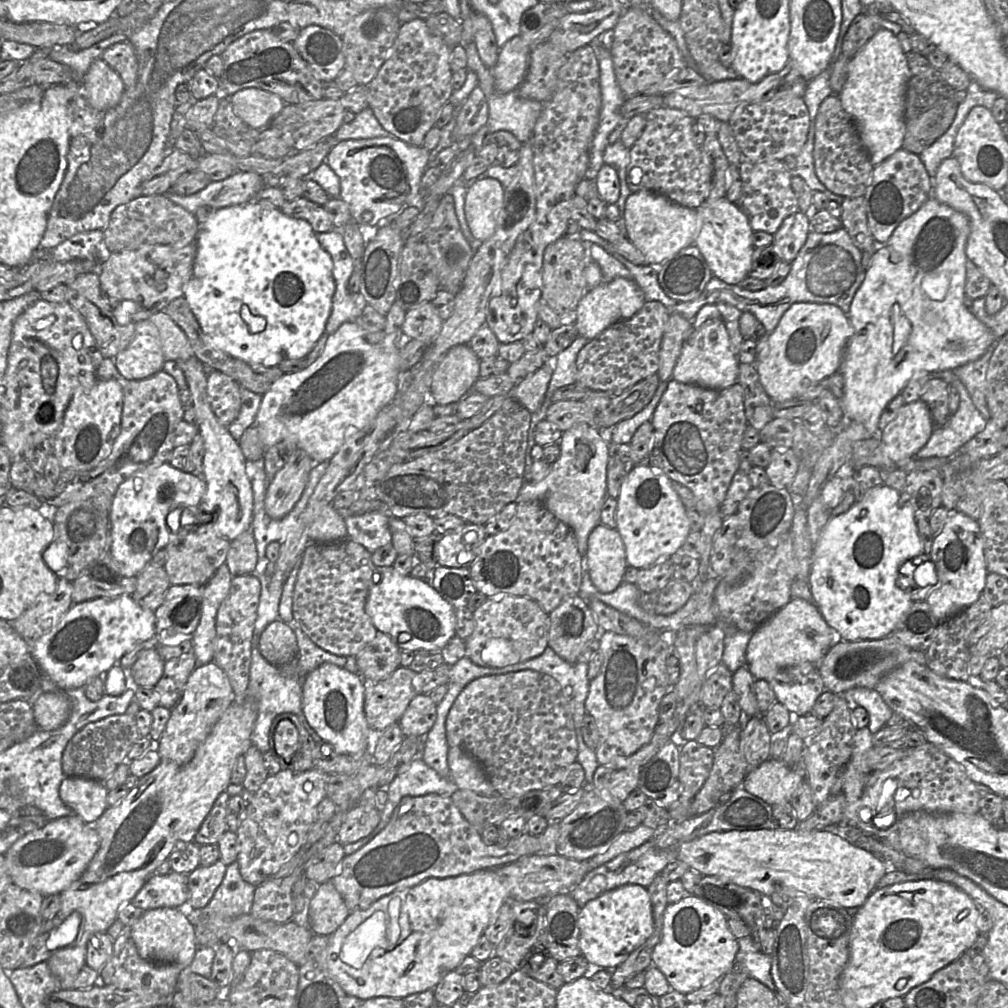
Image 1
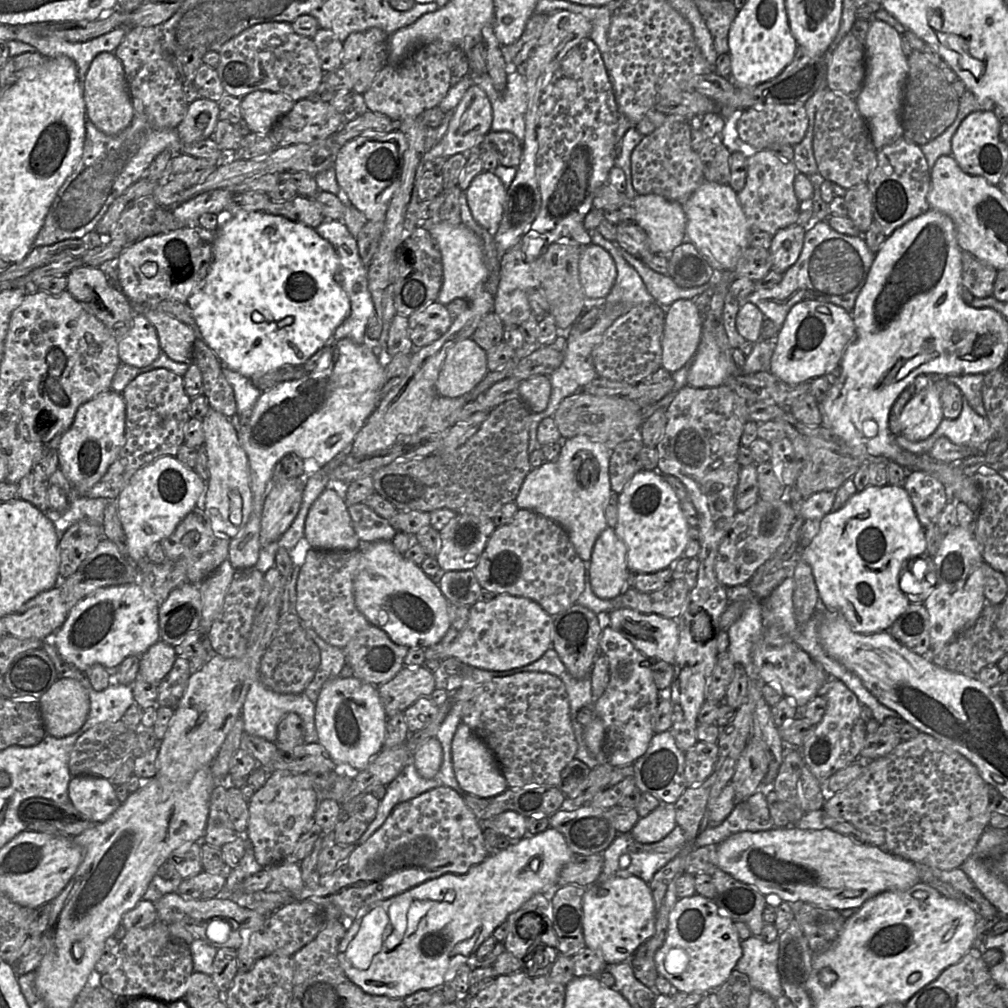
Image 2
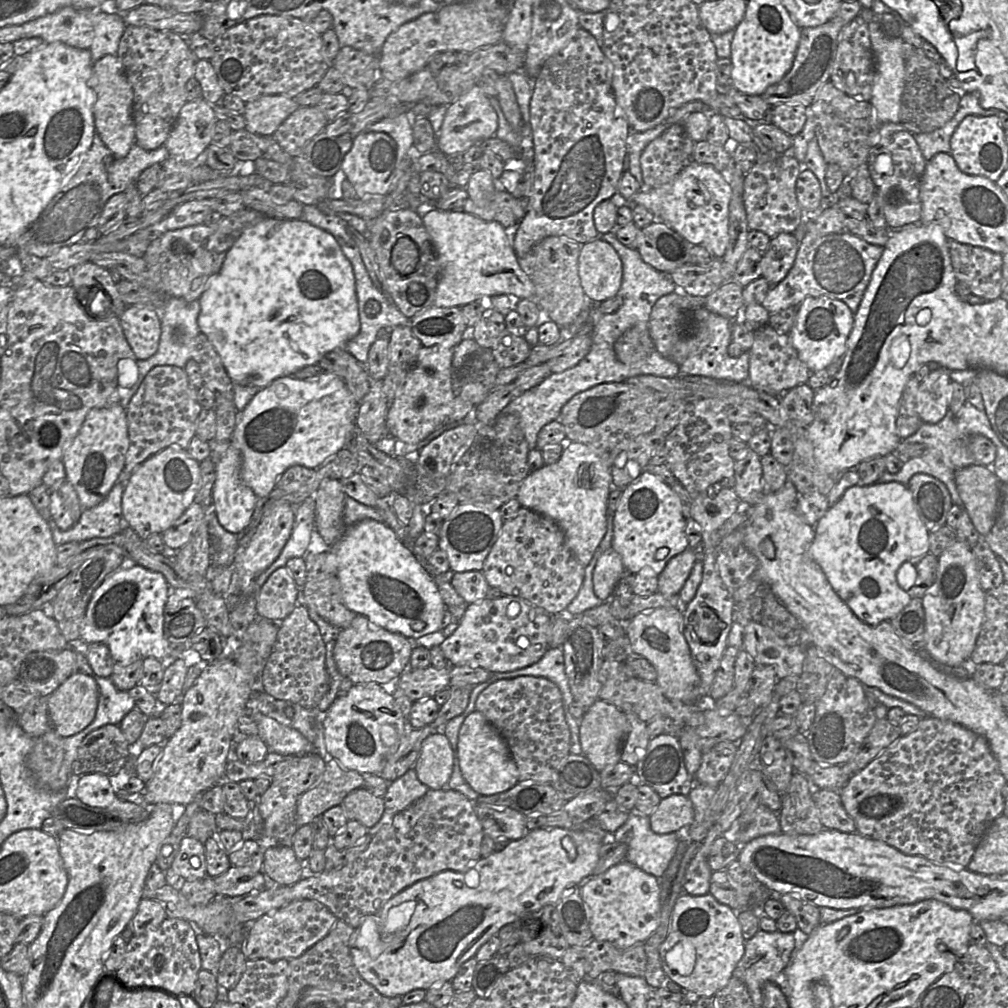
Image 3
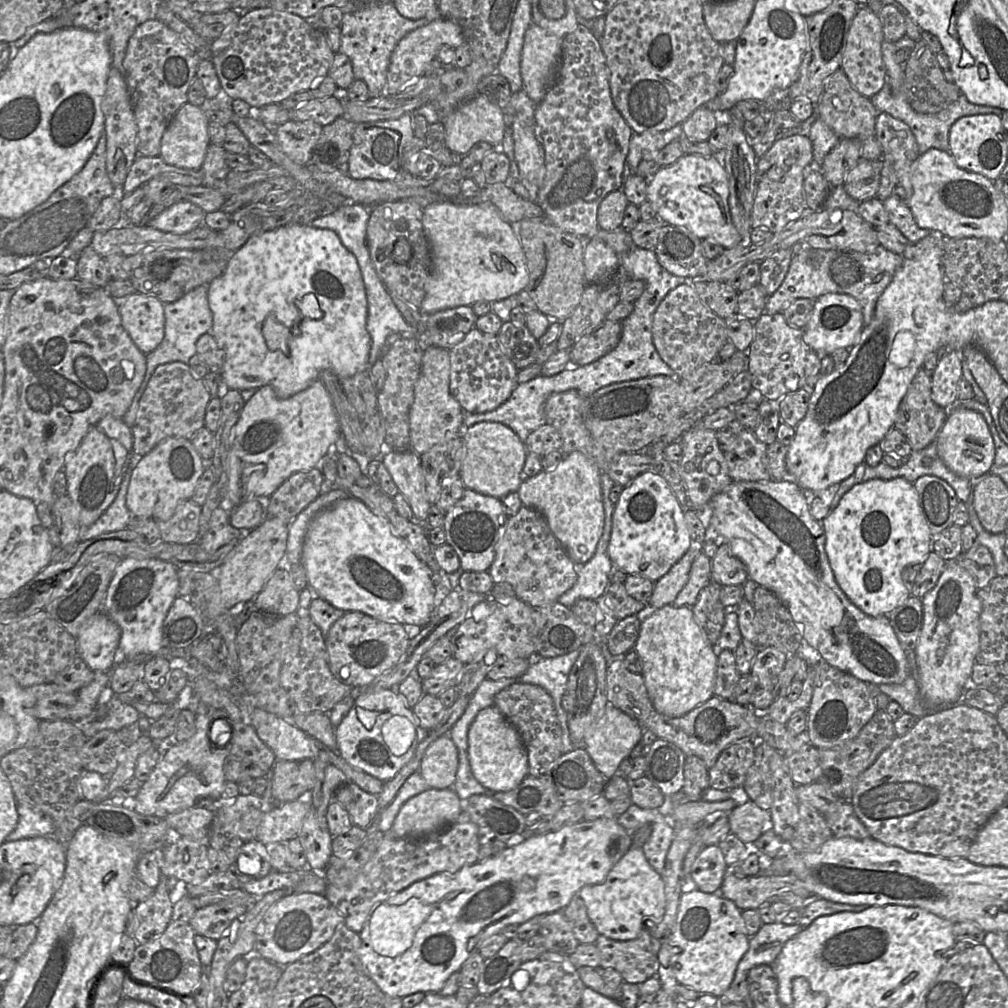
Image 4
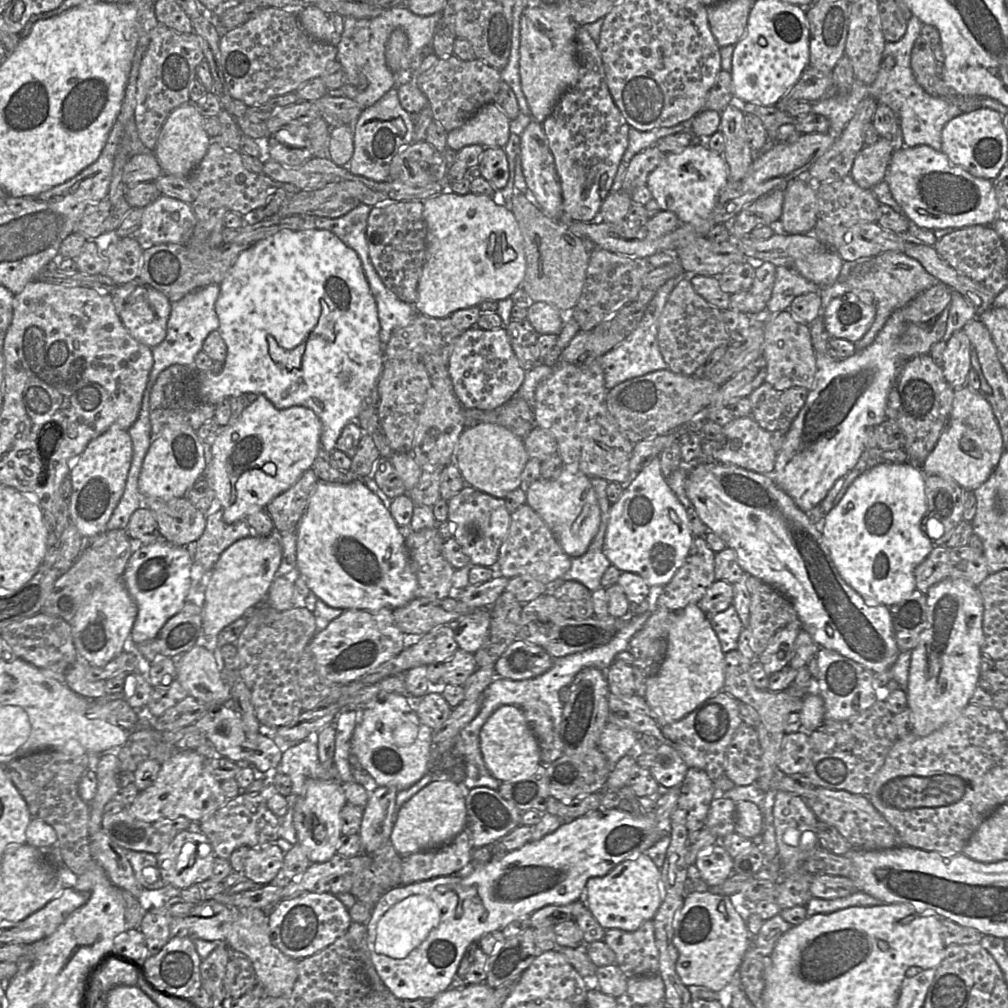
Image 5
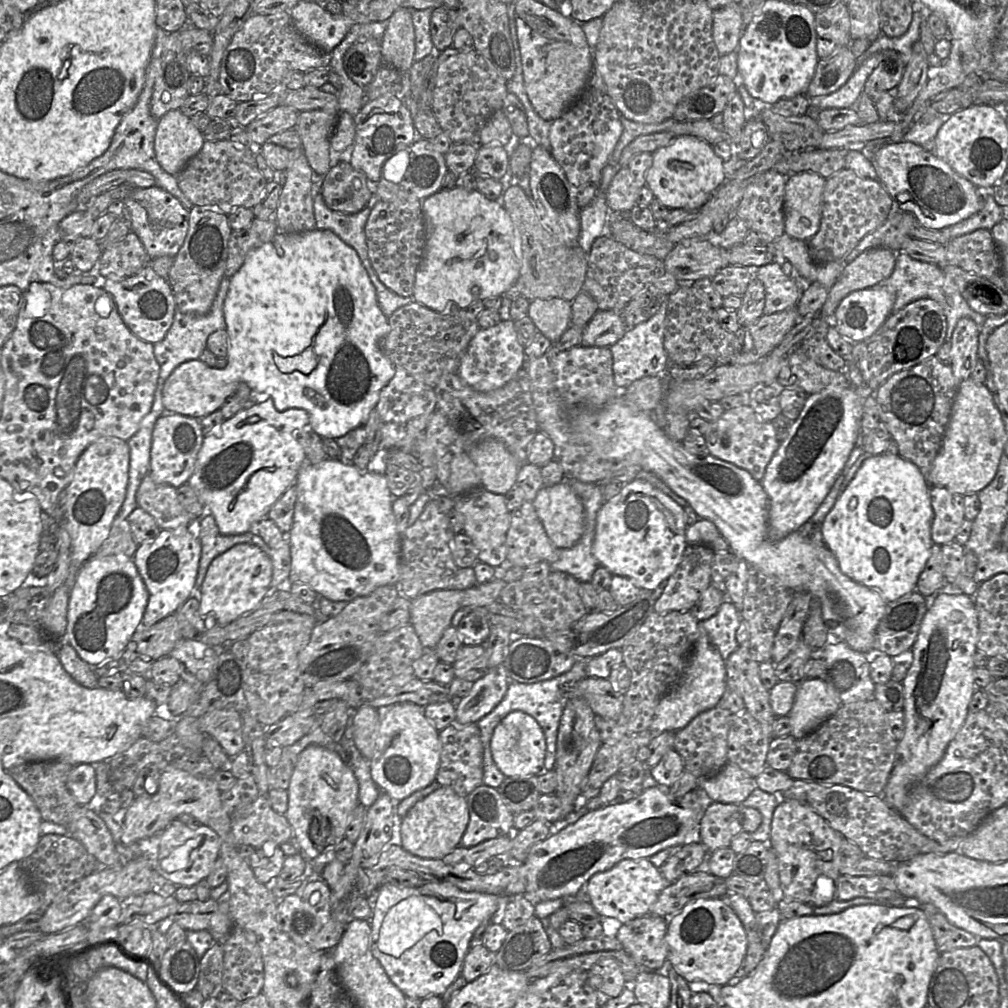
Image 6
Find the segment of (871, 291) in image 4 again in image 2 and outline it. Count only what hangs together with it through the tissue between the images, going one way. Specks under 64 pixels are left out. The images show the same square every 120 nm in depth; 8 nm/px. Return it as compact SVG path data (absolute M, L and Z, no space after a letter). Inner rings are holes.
M814 220L807 228L804 244L798 260L784 274L781 282L771 289L754 291L745 301L756 305L764 317L772 320L780 329L791 308L803 300L829 302L852 314L856 299L866 283L875 254L868 248L863 236L841 234L830 227L826 220Z

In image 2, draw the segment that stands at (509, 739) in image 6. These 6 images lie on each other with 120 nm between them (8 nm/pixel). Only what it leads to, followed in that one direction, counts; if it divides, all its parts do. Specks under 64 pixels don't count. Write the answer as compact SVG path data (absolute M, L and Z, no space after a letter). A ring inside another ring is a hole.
M460 722L452 740L452 763L455 777L465 793L480 798L497 796L507 790L503 776L492 751L466 724Z

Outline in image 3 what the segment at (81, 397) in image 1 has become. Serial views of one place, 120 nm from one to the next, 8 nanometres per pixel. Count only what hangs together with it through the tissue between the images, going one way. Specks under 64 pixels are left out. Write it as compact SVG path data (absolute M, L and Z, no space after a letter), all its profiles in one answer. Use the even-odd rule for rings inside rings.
M120 403L108 408L93 408L88 412L80 431L62 456L66 479L77 492L82 510L99 505L119 482L129 445L127 412Z

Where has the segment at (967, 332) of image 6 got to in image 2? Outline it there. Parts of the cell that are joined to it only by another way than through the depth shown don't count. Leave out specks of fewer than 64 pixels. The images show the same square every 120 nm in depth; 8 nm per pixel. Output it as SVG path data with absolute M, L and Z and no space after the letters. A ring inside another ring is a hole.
M930 382L920 393L912 396L900 415L901 433L911 442L927 439L944 418L941 393Z

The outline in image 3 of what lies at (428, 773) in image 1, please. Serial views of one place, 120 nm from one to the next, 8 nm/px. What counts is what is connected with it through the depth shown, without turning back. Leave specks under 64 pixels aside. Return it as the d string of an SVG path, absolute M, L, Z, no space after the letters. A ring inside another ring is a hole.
M410 768L404 775L392 781L387 792L382 797L384 812L377 824L368 829L371 836L377 834L384 826L393 821L394 816L406 809L416 800L424 796L430 788L417 777L414 768Z

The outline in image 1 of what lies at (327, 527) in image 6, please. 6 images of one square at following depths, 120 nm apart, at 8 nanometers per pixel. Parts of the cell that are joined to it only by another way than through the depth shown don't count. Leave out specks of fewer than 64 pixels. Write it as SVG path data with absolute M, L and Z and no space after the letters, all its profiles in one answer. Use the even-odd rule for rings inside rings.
M393 566L377 567L377 573L373 579L365 603L365 611L377 631L389 635L401 650L442 650L447 642L456 635L455 608L433 586L428 585L422 579L400 574ZM401 633L409 634L410 640L400 643L398 637Z

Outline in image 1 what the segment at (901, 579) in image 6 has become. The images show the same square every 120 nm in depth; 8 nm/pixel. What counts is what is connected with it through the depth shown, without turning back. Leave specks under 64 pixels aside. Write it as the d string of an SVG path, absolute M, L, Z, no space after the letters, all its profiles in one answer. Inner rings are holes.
M886 485L868 490L847 512L830 518L814 546L809 587L825 622L843 641L890 636L914 603L899 586L899 568L921 554L909 496Z

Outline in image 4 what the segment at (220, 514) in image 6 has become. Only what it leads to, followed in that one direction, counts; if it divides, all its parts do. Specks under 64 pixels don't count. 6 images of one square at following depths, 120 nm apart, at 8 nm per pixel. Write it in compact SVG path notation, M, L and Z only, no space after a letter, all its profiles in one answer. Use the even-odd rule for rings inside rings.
M320 379L312 382L303 391L285 399L279 398L269 385L258 388L246 402L230 436L227 498L225 499L227 511L250 499L266 501L292 474L309 471L321 465L329 447L336 443L340 435L338 416L330 395Z

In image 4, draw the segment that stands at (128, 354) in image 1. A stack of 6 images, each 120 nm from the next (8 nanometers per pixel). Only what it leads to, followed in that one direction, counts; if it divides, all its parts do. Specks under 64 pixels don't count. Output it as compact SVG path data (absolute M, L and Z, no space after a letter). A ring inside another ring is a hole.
M139 292L118 301L122 325L134 344L145 355L154 351L165 334L164 303Z

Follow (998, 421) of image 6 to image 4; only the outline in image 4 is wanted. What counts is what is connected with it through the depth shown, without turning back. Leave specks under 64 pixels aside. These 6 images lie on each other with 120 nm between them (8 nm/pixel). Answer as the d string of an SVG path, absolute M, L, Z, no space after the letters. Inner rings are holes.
M963 407L949 409L948 417L936 436L937 453L954 473L976 481L990 472L995 459L995 445L985 418L979 412Z

